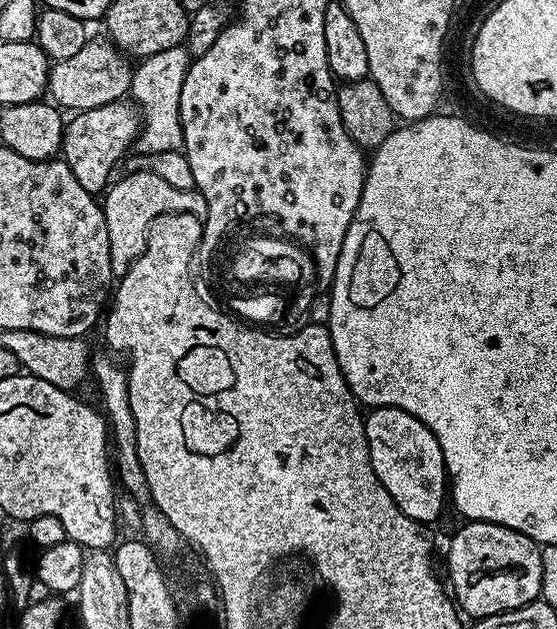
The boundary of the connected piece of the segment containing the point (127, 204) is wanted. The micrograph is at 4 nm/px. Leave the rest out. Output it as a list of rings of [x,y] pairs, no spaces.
[[[135,170],[124,178],[116,177],[108,185],[101,205],[105,224],[109,228],[109,256],[112,275],[121,276],[147,250],[147,237],[153,220],[162,214],[184,209],[183,194],[167,178],[150,174],[147,170]]]

